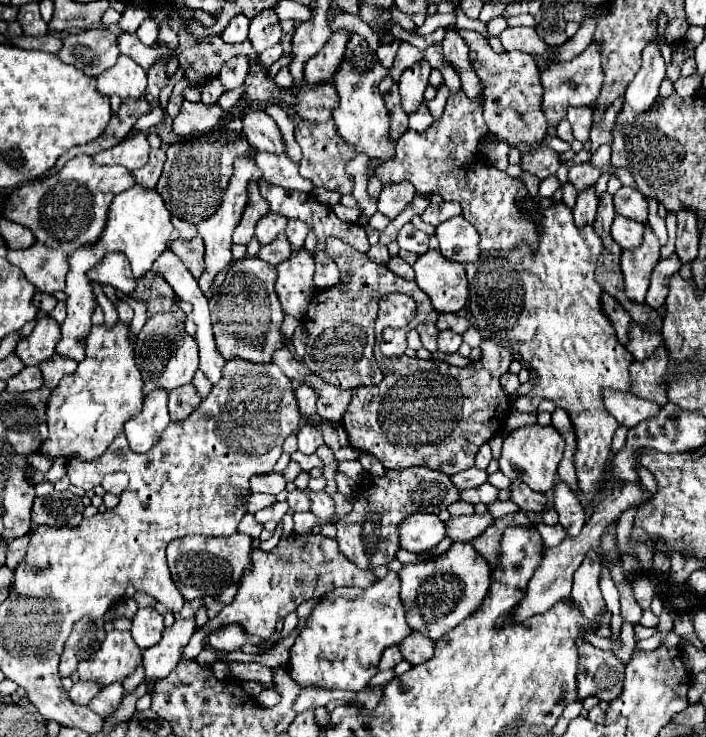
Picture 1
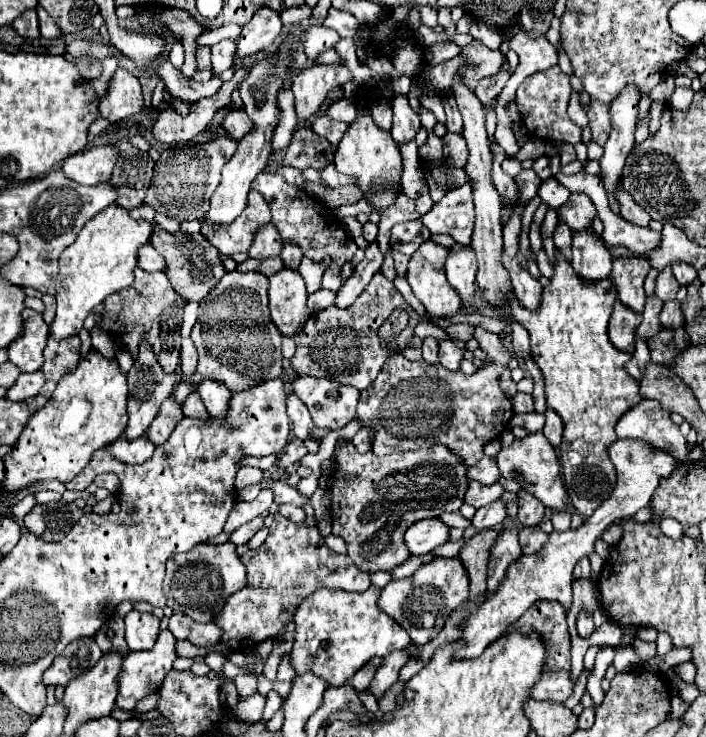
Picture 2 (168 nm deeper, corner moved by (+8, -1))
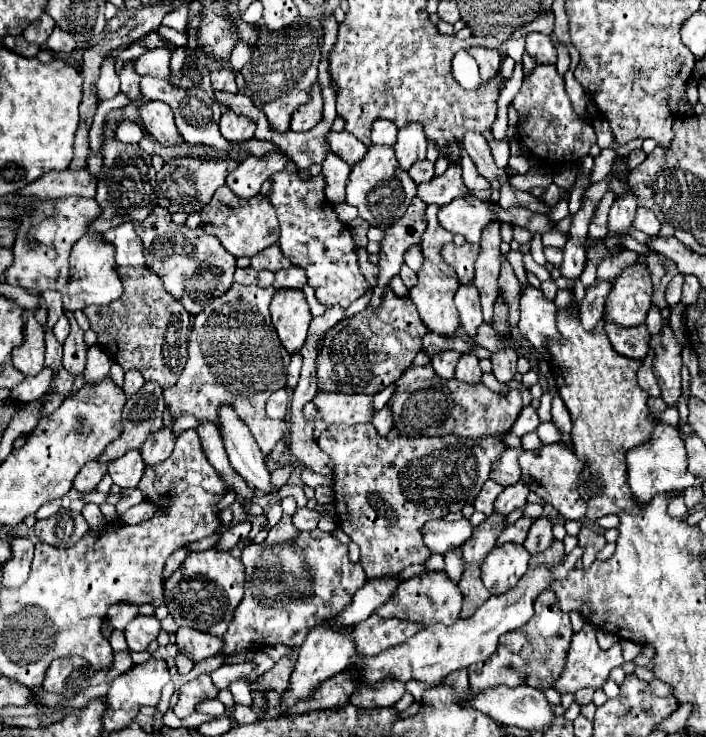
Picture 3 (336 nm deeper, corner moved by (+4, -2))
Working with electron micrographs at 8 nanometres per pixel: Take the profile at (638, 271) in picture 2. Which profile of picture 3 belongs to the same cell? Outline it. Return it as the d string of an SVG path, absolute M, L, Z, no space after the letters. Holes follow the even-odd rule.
M634 264L626 268L614 282L606 298L606 322L618 326L640 326L652 308L652 280L648 268Z

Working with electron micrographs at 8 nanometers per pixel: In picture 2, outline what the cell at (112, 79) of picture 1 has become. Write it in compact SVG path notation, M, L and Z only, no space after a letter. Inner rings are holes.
M118 67L110 79L106 95L100 101L100 115L112 125L144 111L140 81L124 67Z

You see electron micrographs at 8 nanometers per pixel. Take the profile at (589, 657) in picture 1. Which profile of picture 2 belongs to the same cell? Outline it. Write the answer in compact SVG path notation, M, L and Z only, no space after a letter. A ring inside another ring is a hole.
M540 601L534 607L530 607L528 615L518 619L508 631L532 631L536 629L546 637L546 647L548 647L548 659L546 659L546 675L542 675L542 683L534 687L534 699L538 701L554 701L554 703L564 703L572 695L572 679L570 679L570 633L566 625L566 613L562 611L560 603L550 603L550 601Z

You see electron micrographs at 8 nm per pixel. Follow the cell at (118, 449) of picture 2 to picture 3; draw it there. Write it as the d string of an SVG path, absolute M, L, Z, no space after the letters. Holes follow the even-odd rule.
M138 450L128 452L128 456L122 456L122 460L116 460L114 464L110 464L108 474L112 476L114 484L128 490L128 488L136 488L142 474L144 474L144 464L142 464L142 456Z

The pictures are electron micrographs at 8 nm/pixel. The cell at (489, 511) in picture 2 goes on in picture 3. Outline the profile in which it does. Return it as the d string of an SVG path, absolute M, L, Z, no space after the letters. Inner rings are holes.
M522 480L516 482L516 484L512 484L512 486L506 486L504 492L502 492L502 494L498 496L498 500L496 500L496 512L500 512L500 514L510 514L512 510L524 506L528 492L530 492L530 490L528 490L528 486L526 486Z

